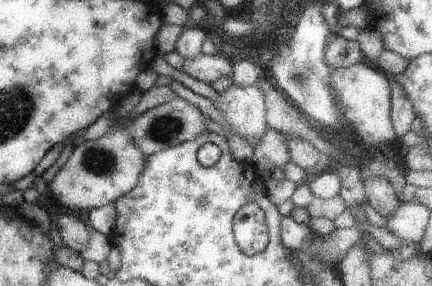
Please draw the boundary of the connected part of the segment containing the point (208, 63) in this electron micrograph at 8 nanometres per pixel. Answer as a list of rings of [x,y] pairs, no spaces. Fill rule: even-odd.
[[[201,53],[195,59],[186,59],[184,67],[186,67],[184,72],[206,84],[214,83],[224,76],[231,77],[231,79],[237,82],[235,65],[228,57],[224,57],[221,54],[205,55]]]

